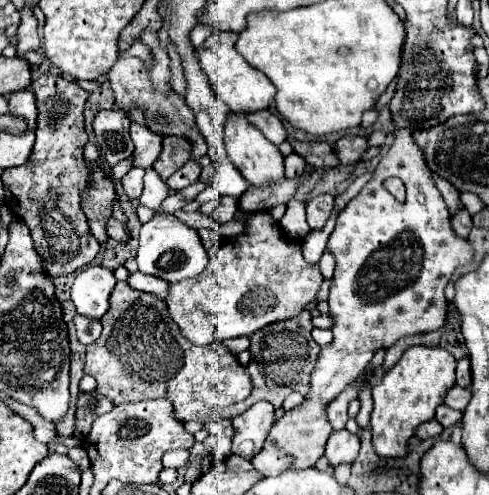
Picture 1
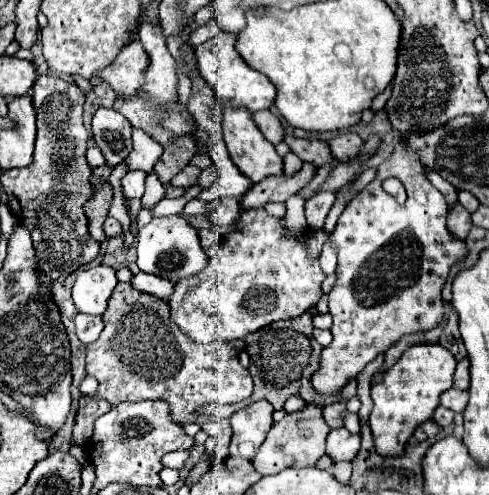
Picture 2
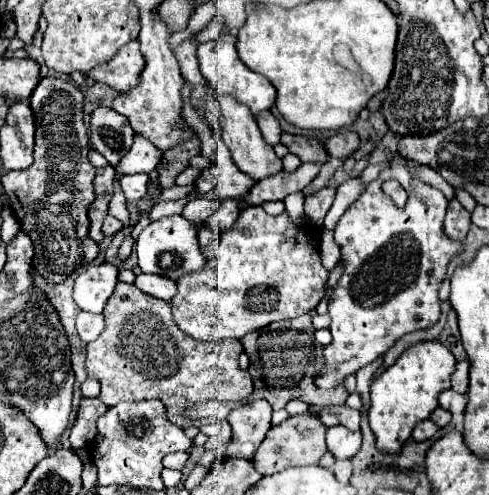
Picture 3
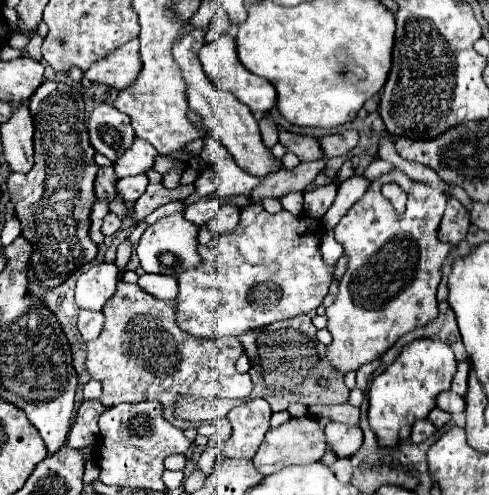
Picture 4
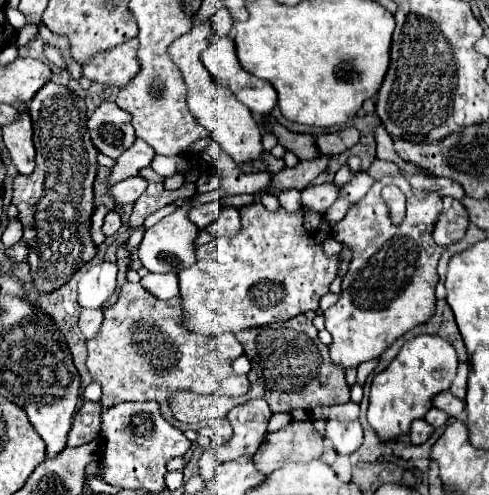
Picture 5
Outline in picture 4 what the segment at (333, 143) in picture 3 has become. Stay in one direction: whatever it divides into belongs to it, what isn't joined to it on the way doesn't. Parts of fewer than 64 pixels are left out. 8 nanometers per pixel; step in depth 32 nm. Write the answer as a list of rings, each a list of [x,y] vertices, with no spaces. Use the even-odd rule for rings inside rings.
[[[346,130],[342,134],[322,136],[318,142],[320,142],[322,152],[328,158],[332,158],[332,156],[346,156],[358,144],[358,132],[356,130]]]

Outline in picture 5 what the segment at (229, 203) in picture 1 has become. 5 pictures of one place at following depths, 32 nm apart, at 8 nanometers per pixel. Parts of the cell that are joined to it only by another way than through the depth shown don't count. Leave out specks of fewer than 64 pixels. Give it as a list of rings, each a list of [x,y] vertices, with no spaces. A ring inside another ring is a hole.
[[[224,208],[218,220],[206,228],[214,238],[232,238],[240,232],[240,214],[236,208]]]

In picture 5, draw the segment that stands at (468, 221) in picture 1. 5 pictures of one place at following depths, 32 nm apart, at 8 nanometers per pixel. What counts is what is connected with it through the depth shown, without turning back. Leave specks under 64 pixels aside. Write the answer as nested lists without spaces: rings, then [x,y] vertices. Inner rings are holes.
[[[442,198],[442,212],[436,220],[436,226],[432,230],[434,242],[440,246],[454,244],[460,240],[468,226],[468,212],[464,212],[464,206],[456,198]]]

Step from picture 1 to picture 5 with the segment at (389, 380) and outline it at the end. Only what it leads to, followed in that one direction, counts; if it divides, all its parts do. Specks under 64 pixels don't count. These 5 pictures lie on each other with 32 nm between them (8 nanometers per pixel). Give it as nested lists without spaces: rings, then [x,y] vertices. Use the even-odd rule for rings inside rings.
[[[418,334],[408,340],[398,356],[388,364],[386,370],[374,376],[370,388],[368,422],[380,436],[380,440],[394,440],[410,432],[410,424],[416,418],[424,418],[432,406],[432,396],[448,390],[456,378],[458,356],[450,342],[436,334]]]

